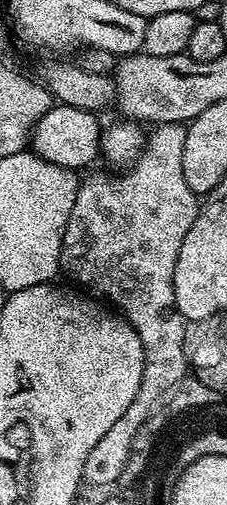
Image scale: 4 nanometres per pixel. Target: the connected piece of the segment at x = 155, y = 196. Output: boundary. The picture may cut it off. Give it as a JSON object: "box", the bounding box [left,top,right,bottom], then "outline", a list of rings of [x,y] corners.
{"box":[61,124,199,485],"outline":[[[183,124],[156,125],[148,133],[145,148],[140,156],[133,161],[128,171],[117,175],[121,177],[89,176],[86,180],[84,177],[77,185],[75,206],[71,206],[71,218],[63,234],[61,272],[69,275],[75,283],[82,284],[82,286],[77,285],[82,289],[98,297],[106,296],[101,298],[108,301],[129,321],[130,326],[139,334],[145,351],[145,369],[137,396],[123,414],[123,418],[119,418],[119,422],[115,422],[115,426],[111,426],[111,430],[103,434],[103,438],[91,450],[87,462],[83,462],[81,474],[86,485],[116,485],[120,470],[124,468],[131,454],[132,439],[135,432],[139,430],[142,420],[145,419],[149,407],[160,395],[169,393],[191,368],[190,357],[187,355],[187,342],[185,344],[187,321],[177,309],[173,285],[179,246],[183,246],[183,238],[187,238],[187,230],[191,230],[191,222],[195,222],[199,207],[198,193],[192,192],[187,186],[187,178],[183,178],[185,130],[186,125]]]}

